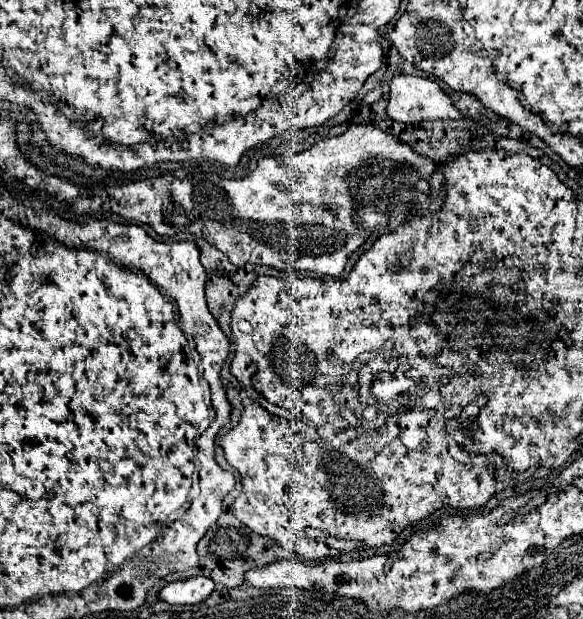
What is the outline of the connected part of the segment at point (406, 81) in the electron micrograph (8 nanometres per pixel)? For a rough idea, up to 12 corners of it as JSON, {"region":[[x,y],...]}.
{"region":[[396,75],[386,113],[400,123],[466,119],[436,81]]}

